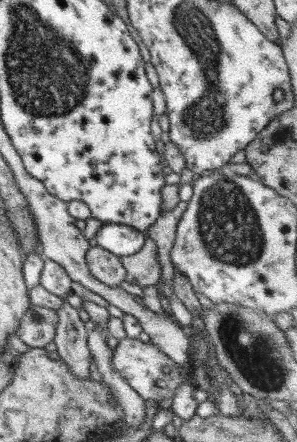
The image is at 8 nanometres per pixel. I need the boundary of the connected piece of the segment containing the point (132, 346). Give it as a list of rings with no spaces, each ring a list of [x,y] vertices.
[[[124,337],[118,340],[116,347],[111,350],[113,369],[128,383],[134,392],[143,399],[158,402],[162,398],[173,397],[174,391],[183,378],[174,367],[173,360],[161,353],[152,343],[144,343],[139,339]]]

